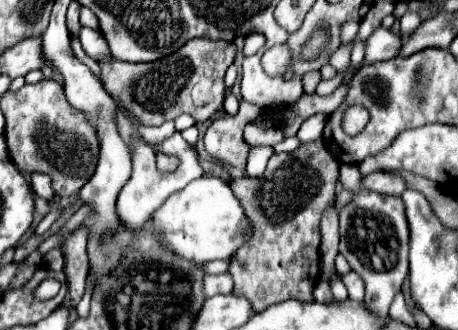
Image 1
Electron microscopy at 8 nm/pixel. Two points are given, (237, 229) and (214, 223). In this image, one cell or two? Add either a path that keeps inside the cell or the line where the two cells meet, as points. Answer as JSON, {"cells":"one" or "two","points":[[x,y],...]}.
{"cells":"one","points":[[226,222]]}

